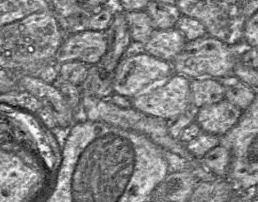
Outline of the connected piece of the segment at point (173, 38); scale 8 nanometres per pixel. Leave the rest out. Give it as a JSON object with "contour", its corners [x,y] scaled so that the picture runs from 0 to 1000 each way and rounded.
{"contour":[[[682,139],[597,144],[581,193],[543,243],[612,292],[667,312],[721,213],[717,178]]]}

